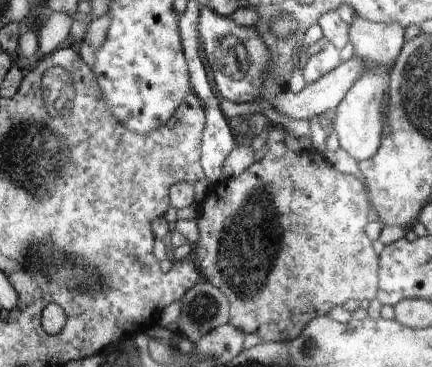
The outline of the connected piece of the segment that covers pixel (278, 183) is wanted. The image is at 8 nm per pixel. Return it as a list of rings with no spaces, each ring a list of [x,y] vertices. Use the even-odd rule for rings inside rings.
[[[275,124],[269,128],[269,136],[266,138],[268,150],[258,162],[254,161],[244,172],[237,177],[230,177],[209,185],[204,198],[199,204],[199,214],[194,219],[199,230],[199,237],[193,246],[192,256],[197,264],[202,278],[214,283],[226,296],[229,302],[229,323],[245,334],[257,334],[262,342],[291,341],[299,337],[303,330],[316,317],[327,315],[334,306],[342,306],[346,300],[372,300],[378,297],[379,292],[379,255],[372,243],[368,240],[364,228],[368,224],[370,214],[370,202],[366,198],[366,190],[362,181],[350,173],[342,173],[329,164],[328,160],[310,153],[310,150],[297,153],[288,148],[285,142],[286,132],[282,126]]]

